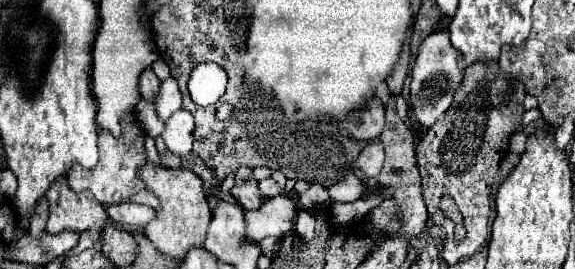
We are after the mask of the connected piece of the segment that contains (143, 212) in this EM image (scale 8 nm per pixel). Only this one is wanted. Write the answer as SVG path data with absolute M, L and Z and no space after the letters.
M131 202L105 206L105 212L111 220L123 222L123 224L139 224L139 226L145 226L155 216L153 208L141 206L141 204L131 204Z

